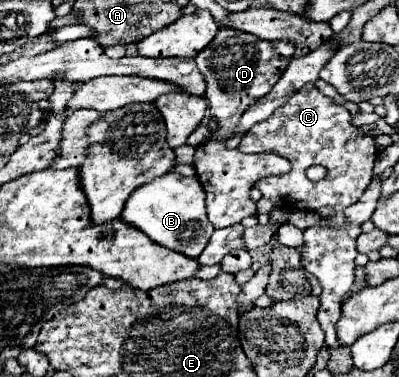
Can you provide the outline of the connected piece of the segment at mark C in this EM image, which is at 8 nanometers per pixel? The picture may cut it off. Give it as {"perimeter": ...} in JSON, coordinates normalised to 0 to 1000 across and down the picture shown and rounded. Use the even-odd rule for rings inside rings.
{"perimeter":[[[787,223],[762,228],[757,239],[747,239],[712,281],[702,281],[677,313],[667,313],[662,324],[632,334],[632,345],[622,345],[596,387],[602,403],[692,403],[712,419],[722,419],[732,430],[732,451],[717,467],[702,472],[667,472],[667,477],[647,477],[637,493],[657,509],[662,525],[682,531],[697,552],[717,552],[717,557],[772,557],[772,562],[792,562],[807,573],[802,599],[812,605],[862,605],[872,594],[872,578],[862,573],[862,552],[892,541],[912,504],[927,488],[927,462],[932,462],[932,440],[942,424],[942,382],[937,382],[937,361],[927,355],[902,355],[897,340],[882,329],[882,302],[862,286],[837,276],[827,260],[817,260]],[[772,440],[817,440],[822,462],[812,477],[802,483],[782,483],[767,472],[767,446]]]}

